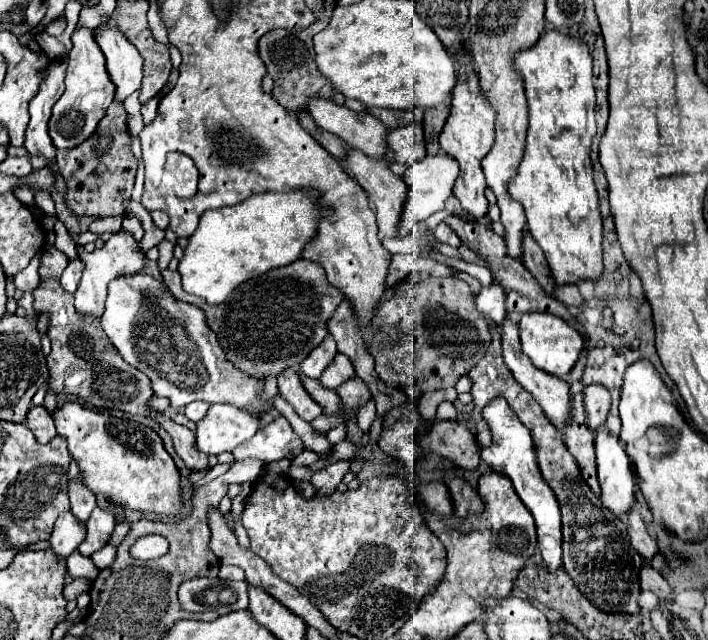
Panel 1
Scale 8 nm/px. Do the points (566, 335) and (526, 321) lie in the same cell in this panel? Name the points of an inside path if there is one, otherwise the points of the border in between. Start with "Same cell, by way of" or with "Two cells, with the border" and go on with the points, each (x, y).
Same cell, by way of (560, 333)

